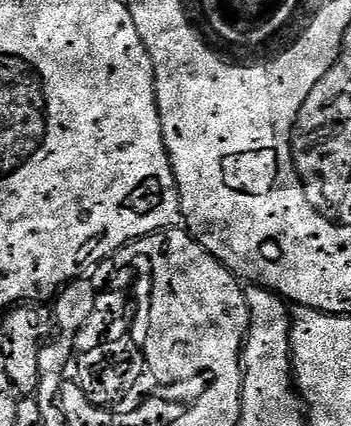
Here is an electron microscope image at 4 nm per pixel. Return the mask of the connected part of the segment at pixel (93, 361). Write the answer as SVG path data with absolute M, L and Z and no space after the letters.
M133 304L127 313L130 330L126 330L124 344L116 344L116 338L112 338L112 348L98 350L90 356L80 354L80 350L76 350L76 360L62 362L60 384L76 386L88 404L108 406L112 402L118 402L126 394L126 390L130 388L130 384L136 380L136 376L140 372L140 364L142 364L142 312Z

